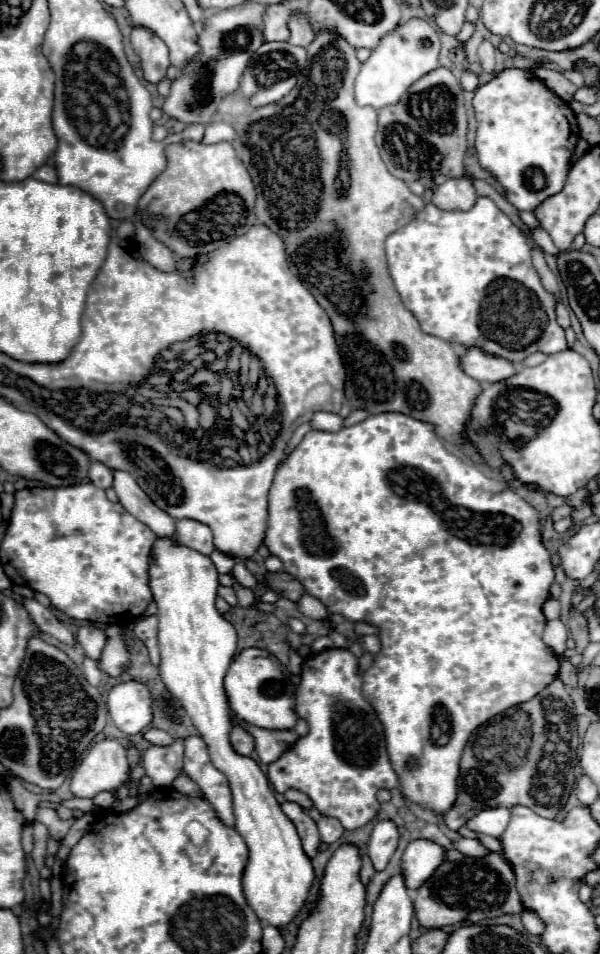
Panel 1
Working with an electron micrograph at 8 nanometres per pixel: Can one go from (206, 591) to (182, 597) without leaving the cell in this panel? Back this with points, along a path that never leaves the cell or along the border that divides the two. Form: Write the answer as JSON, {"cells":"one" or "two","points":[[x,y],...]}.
{"cells":"one","points":[[194,595]]}

